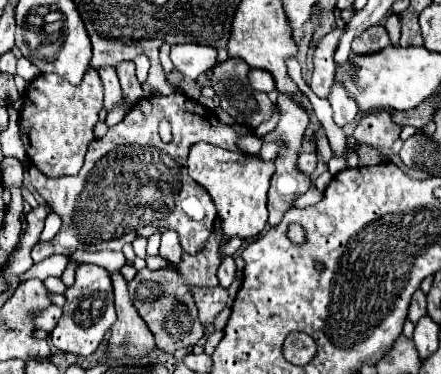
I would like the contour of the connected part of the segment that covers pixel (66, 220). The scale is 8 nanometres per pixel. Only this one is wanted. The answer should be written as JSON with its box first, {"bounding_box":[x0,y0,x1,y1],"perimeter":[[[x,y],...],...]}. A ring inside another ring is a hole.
{"bounding_box":[29,96,249,262],"perimeter":[[[151,96],[139,100],[131,112],[117,124],[111,126],[109,132],[93,140],[87,154],[85,164],[77,176],[61,176],[61,178],[45,178],[37,168],[29,168],[29,180],[37,194],[45,198],[45,202],[51,206],[55,214],[61,216],[63,226],[57,232],[57,236],[49,242],[37,242],[31,258],[41,262],[43,258],[51,254],[73,254],[75,250],[121,250],[123,244],[131,244],[137,236],[151,236],[153,232],[165,232],[175,230],[179,234],[179,242],[185,252],[195,254],[201,248],[201,242],[209,236],[209,230],[213,230],[213,222],[217,216],[217,210],[213,206],[213,198],[209,192],[193,182],[187,174],[187,156],[193,144],[197,142],[209,142],[227,150],[237,150],[235,140],[239,134],[249,132],[243,126],[227,126],[217,120],[215,112],[209,112],[203,104],[187,98],[187,96]],[[161,120],[169,120],[173,128],[173,140],[165,144],[159,136],[159,124]]]}

